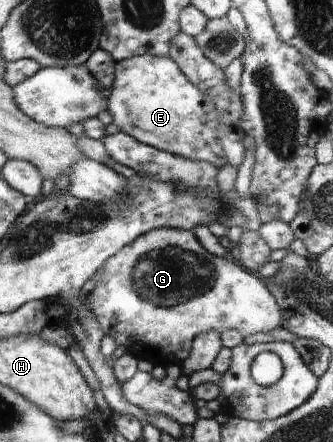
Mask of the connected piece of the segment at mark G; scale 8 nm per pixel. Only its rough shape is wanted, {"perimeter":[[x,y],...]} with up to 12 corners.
{"perimeter":[[146,231],[88,294],[104,335],[177,366],[194,337],[283,328],[267,282]]}

